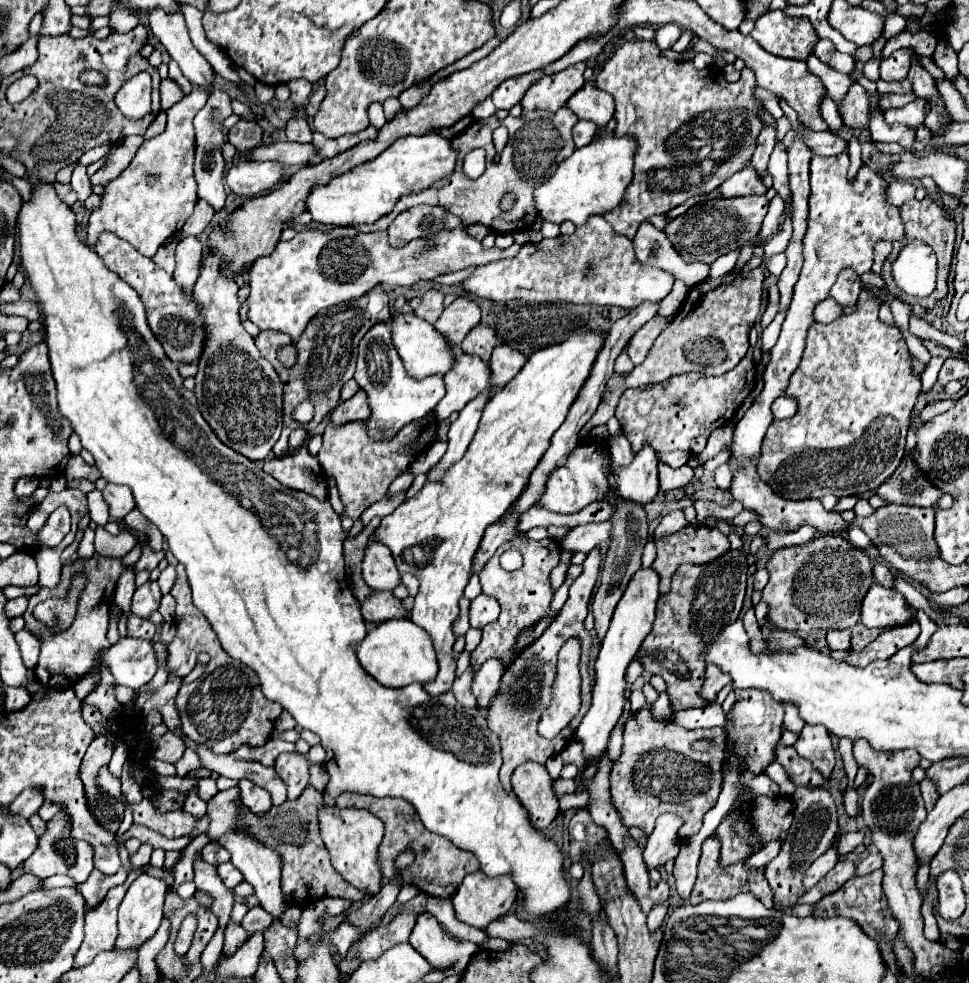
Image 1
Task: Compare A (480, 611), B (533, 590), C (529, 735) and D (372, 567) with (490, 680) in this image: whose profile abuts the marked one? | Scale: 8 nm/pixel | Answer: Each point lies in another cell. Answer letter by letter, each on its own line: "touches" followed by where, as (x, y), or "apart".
A: apart
B: touches (491, 658)
C: touches (498, 688)
D: apart

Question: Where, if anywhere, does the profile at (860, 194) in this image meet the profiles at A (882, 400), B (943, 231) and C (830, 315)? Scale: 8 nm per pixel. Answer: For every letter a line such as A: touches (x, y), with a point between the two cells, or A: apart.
A: touches (800, 358)
B: touches (903, 225)
C: touches (815, 306)

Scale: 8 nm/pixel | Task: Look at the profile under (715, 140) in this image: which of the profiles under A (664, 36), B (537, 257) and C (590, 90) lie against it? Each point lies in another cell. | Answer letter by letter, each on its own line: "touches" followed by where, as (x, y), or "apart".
A: touches (657, 45)
B: touches (613, 228)
C: touches (602, 89)

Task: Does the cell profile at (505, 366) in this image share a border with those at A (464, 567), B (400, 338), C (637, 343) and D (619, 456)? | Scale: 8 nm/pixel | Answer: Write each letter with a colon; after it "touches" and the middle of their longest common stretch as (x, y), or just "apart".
A: touches (516, 374)
B: apart
C: apart
D: apart

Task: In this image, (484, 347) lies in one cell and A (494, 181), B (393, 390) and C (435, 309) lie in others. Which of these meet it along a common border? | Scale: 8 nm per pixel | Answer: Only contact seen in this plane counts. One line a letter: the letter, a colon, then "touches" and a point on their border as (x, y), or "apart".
A: apart
B: apart
C: apart

